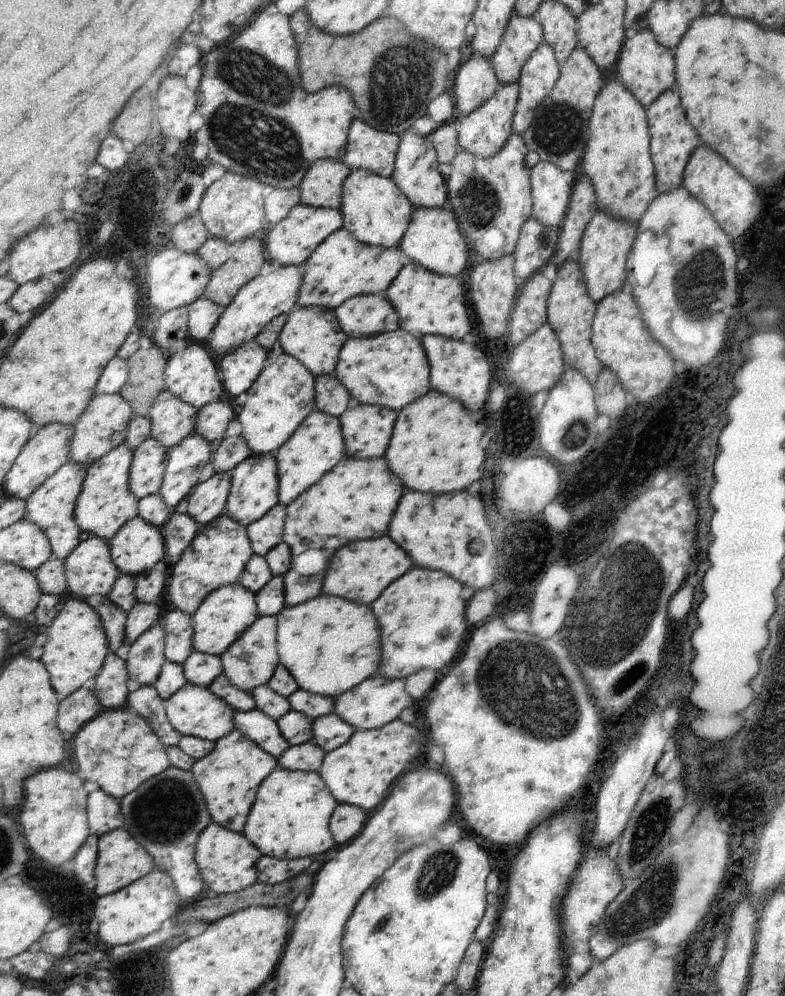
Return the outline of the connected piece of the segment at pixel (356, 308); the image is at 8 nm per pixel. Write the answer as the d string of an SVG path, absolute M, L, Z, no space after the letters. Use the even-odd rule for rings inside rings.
M384 294L360 295L336 309L350 338L379 336L399 329L398 310Z

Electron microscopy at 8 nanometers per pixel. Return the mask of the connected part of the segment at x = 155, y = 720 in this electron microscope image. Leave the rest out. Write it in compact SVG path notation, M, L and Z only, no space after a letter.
M142 686L131 692L127 705L150 722L150 726L166 747L179 745L182 735L172 726L166 710L166 701L154 686Z

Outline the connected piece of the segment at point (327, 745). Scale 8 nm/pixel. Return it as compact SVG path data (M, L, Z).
M336 713L314 720L314 743L325 752L333 752L347 745L359 728L351 726Z

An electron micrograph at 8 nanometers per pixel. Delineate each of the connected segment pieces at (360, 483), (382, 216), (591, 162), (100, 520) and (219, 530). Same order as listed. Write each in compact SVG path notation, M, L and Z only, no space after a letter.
M346 456L344 460L341 460L341 464L337 464L333 468L333 472L327 472L327 476L323 476L323 480L319 480L319 484L315 484L310 491L303 492L301 497L287 507L283 540L291 548L293 563L291 570L284 575L286 606L305 604L305 602L314 600L317 596L323 594L330 560L343 546L388 535L392 522L391 518L393 518L403 494L405 494L403 482L395 472L391 472L385 458L357 460L357 458Z
M352 170L343 190L340 209L344 229L373 248L401 248L414 219L414 206L392 178L377 176L369 170Z
M609 82L599 92L594 112L590 119L591 137L583 156L583 172L594 182L598 193L598 209L607 210L623 220L640 223L655 198L660 196L657 186L657 170L651 157L651 132L648 113L635 94L623 82Z
M126 442L88 467L75 509L75 518L85 537L101 537L111 541L130 520L139 515L139 500L130 487L130 472L134 462L134 449Z
M228 514L219 516L213 523L201 526L189 549L173 566L169 601L176 609L193 617L213 592L240 583L253 556L254 549L248 536L248 528Z

